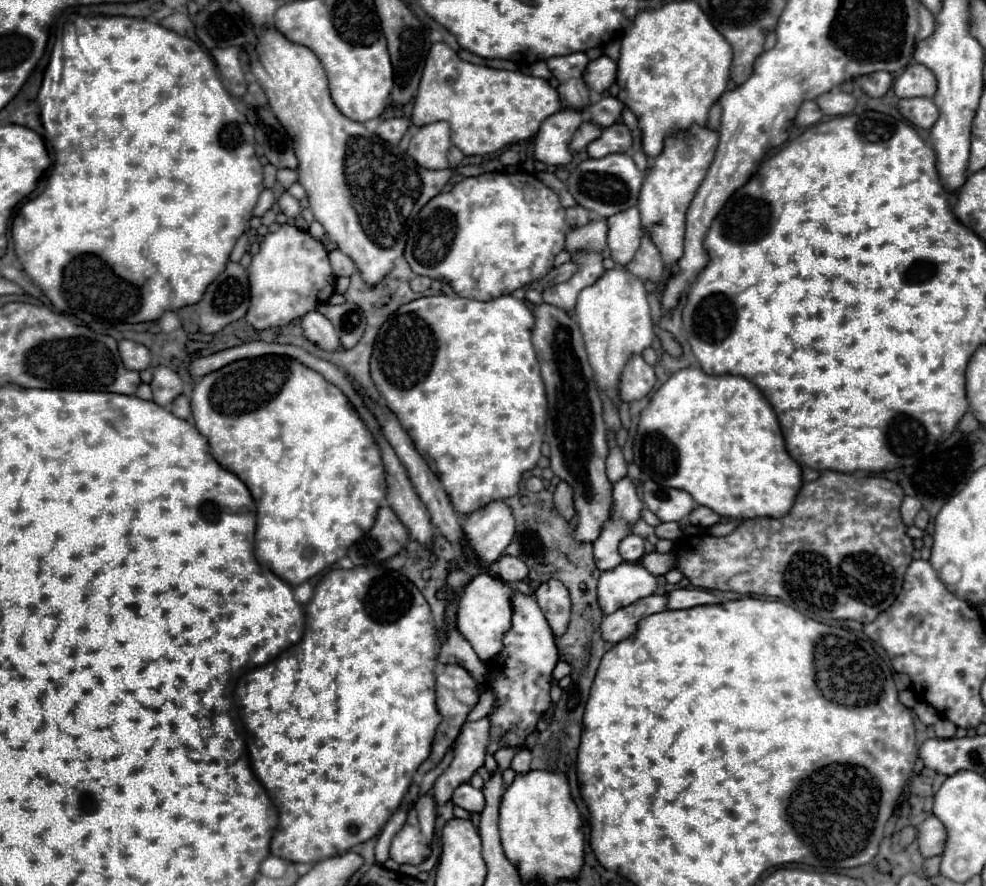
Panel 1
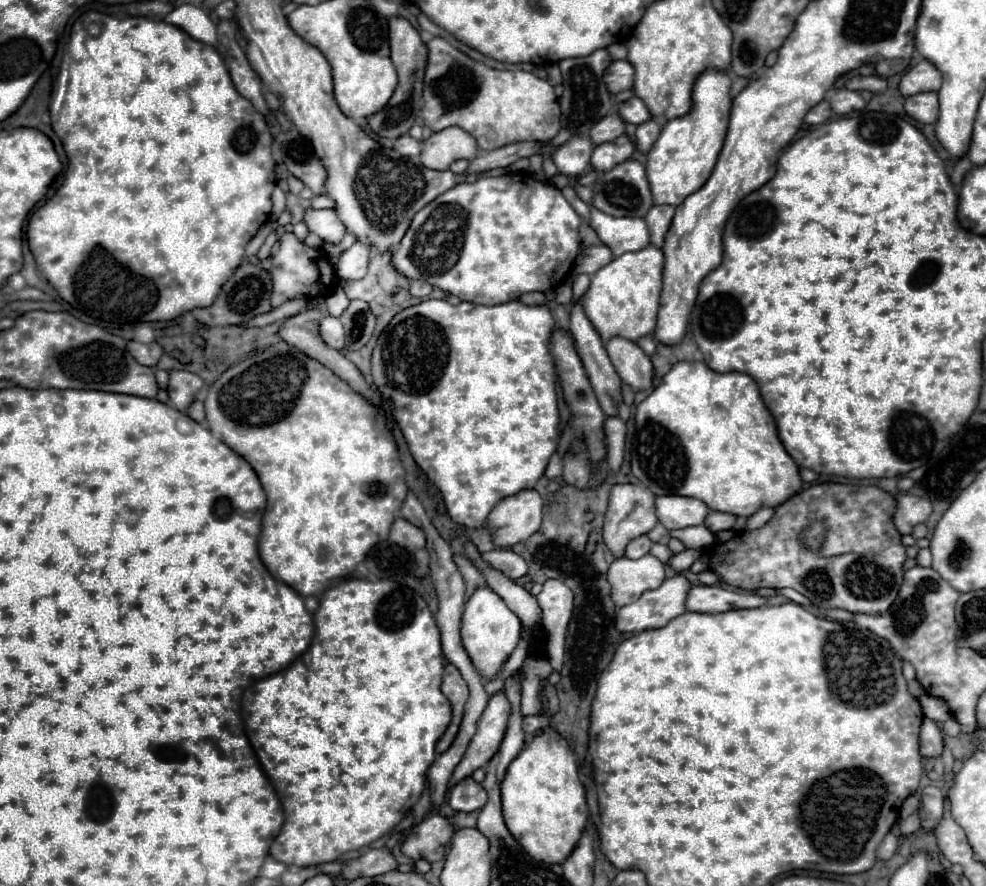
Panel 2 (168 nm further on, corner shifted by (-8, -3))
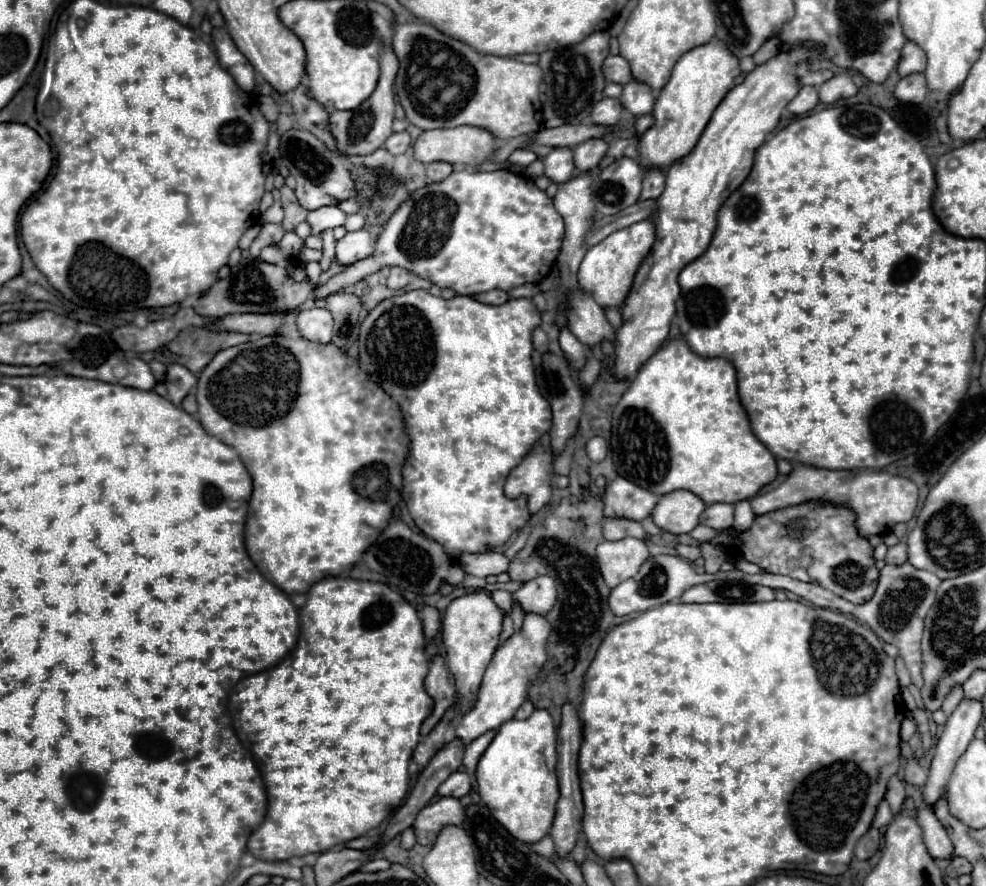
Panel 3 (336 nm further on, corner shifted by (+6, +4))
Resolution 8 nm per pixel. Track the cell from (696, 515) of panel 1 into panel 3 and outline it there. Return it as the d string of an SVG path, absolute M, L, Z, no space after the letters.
M727 503L709 505L701 515L701 523L707 527L713 527L717 531L731 529L733 527L733 511L735 511L735 505L727 505Z

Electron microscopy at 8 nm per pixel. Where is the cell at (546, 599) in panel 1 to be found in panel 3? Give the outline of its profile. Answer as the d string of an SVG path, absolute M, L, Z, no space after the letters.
M535 577L513 593L513 601L519 603L527 613L547 615L557 601L555 581L551 577Z

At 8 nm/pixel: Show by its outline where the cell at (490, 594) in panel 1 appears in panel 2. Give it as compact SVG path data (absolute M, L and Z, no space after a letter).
M489 586L477 588L465 604L463 622L461 622L461 640L469 658L475 662L475 668L485 678L495 678L501 666L507 662L511 652L515 650L521 634L519 618L507 608L507 604L495 594Z

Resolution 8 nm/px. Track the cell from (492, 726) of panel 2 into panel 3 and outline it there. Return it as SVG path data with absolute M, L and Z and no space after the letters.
M525 613L521 629L517 633L513 633L507 641L499 643L499 647L493 655L493 661L485 671L475 707L471 711L467 711L457 721L457 727L455 727L457 737L461 737L465 743L471 743L473 739L483 735L485 731L501 727L501 723L505 719L511 719L515 715L515 711L527 699L527 691L529 691L531 683L537 679L541 667L547 661L545 643L547 643L549 633L551 633L551 625L545 615Z

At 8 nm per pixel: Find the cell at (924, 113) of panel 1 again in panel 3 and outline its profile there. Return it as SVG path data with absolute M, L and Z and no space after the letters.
M911 73L903 77L895 87L895 97L903 103L923 103L927 97L927 81L923 73Z

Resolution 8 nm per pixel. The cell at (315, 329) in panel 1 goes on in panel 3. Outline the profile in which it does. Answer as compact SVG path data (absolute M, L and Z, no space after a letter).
M321 307L301 309L297 315L297 329L309 341L329 343L333 333L333 315Z

